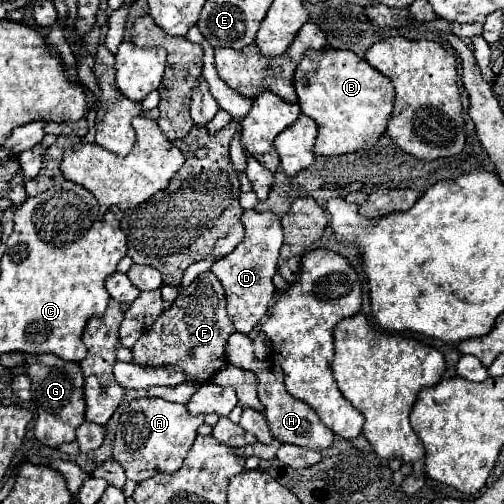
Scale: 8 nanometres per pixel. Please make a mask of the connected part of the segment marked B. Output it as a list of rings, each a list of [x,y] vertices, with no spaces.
[[[335,49],[309,51],[303,57],[295,73],[295,91],[301,111],[319,127],[313,151],[323,157],[371,149],[387,129],[395,99],[393,83],[385,75],[355,53]]]

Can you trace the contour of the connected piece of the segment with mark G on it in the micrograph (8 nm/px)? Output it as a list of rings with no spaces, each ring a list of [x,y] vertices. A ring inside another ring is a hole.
[[[47,353],[47,355],[27,355],[25,369],[31,379],[31,405],[37,409],[35,437],[47,447],[59,447],[63,443],[75,441],[75,431],[85,421],[83,373],[79,365]]]

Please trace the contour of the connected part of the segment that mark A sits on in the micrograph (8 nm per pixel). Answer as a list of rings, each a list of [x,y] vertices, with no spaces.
[[[159,397],[135,399],[119,417],[113,459],[123,465],[127,479],[135,483],[141,483],[157,473],[175,473],[183,465],[183,459],[187,457],[201,423],[203,415],[189,415],[185,405],[169,403]]]

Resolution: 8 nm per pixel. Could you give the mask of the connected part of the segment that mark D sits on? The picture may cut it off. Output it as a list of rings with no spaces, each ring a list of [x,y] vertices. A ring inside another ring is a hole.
[[[245,211],[243,225],[245,225],[245,239],[229,255],[219,259],[211,271],[217,275],[217,279],[225,287],[227,315],[233,321],[235,331],[247,335],[263,319],[263,315],[267,313],[275,297],[275,285],[271,279],[277,271],[279,249],[283,245],[283,231],[281,231],[279,217],[275,217],[269,211],[265,213]]]

